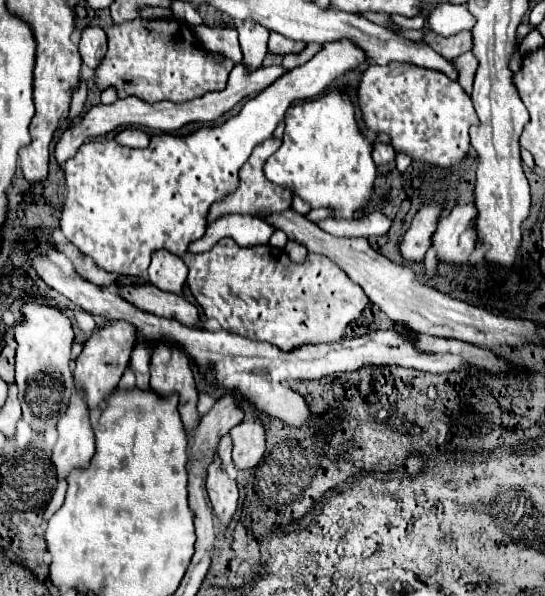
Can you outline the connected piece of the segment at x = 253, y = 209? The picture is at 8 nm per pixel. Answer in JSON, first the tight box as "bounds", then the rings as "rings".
{"bounds":[208,137,292,223],"rings":[[[270,137],[266,141],[262,141],[260,145],[254,147],[252,155],[248,157],[248,161],[242,165],[240,169],[240,187],[230,193],[228,197],[224,197],[222,201],[214,203],[214,207],[210,207],[208,211],[208,223],[214,223],[218,217],[222,215],[230,215],[230,213],[240,213],[240,215],[256,215],[256,217],[266,217],[266,215],[272,215],[272,213],[282,213],[286,209],[290,209],[290,203],[292,203],[292,191],[288,191],[286,187],[278,187],[276,183],[270,183],[262,171],[266,159],[282,145],[280,139],[276,137]]]}

